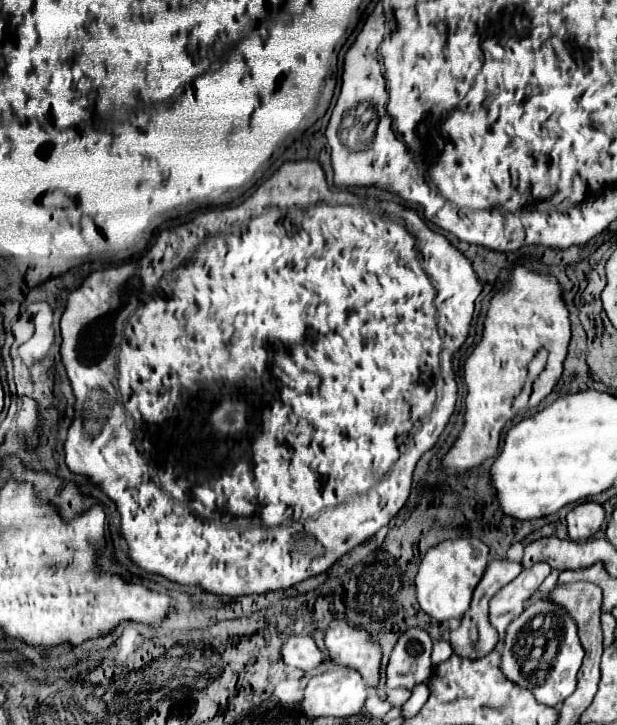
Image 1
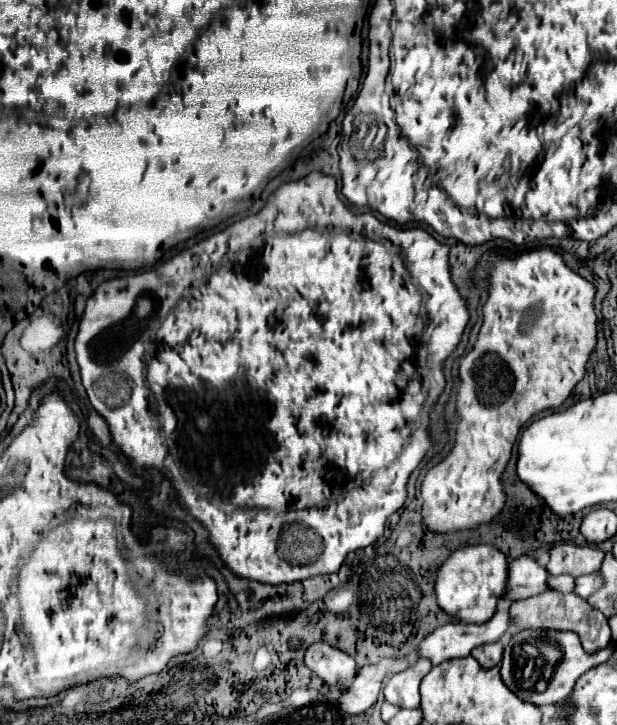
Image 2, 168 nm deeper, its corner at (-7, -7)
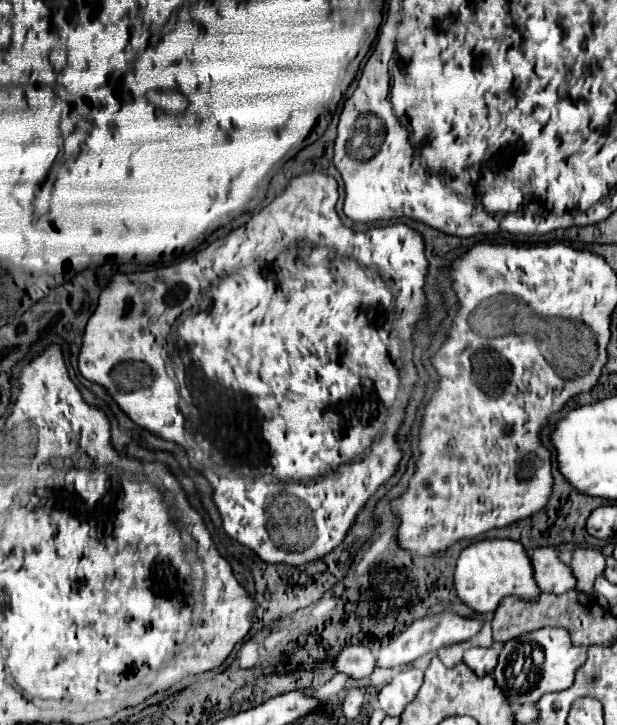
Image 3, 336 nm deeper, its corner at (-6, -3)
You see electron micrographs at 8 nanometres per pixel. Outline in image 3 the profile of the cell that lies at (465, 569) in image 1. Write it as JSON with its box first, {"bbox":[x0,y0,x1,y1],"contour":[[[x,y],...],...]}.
{"bbox":[455,538,541,614],"contour":[[[499,538],[473,542],[461,552],[455,568],[455,588],[459,598],[479,614],[493,614],[505,596],[537,600],[541,594],[527,548],[521,542]]]}

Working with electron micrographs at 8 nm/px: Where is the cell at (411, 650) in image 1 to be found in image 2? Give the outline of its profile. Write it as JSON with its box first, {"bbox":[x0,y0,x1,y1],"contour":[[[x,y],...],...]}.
{"bbox":[384,658,432,708],"contour":[[[418,658],[412,666],[408,666],[406,670],[394,674],[386,686],[384,686],[384,696],[388,702],[400,706],[400,708],[418,708],[420,706],[420,682],[422,678],[430,672],[432,662]]]}

